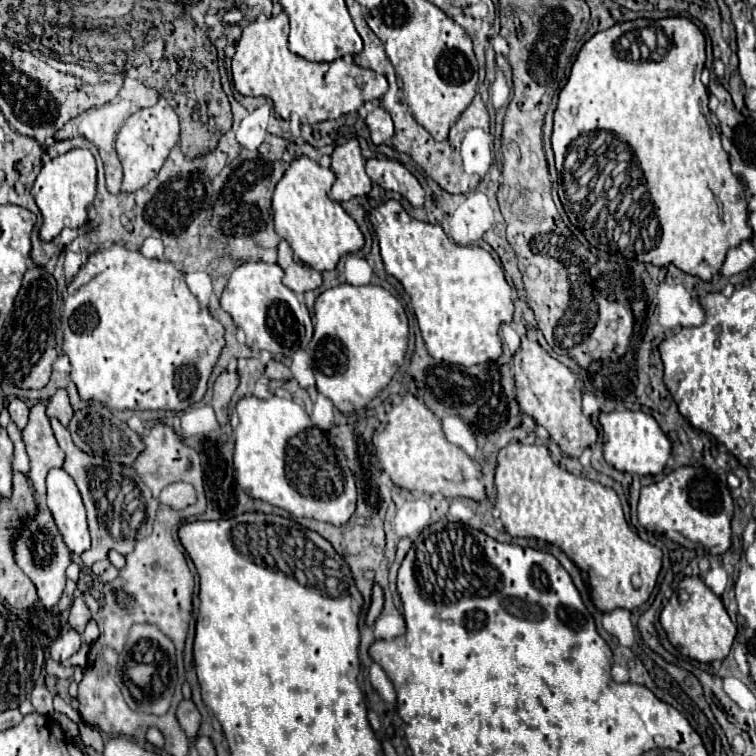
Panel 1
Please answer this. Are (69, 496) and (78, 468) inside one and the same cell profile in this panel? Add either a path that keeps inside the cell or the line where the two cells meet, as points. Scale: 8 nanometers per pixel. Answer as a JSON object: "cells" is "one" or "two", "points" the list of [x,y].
{"cells":"two","points":[[63,469],[75,481],[81,493],[82,501],[86,508],[88,529],[92,538],[89,550],[80,555]]}

